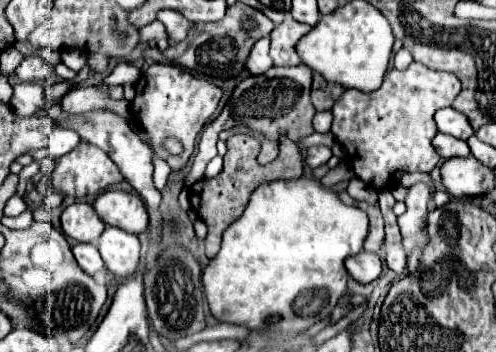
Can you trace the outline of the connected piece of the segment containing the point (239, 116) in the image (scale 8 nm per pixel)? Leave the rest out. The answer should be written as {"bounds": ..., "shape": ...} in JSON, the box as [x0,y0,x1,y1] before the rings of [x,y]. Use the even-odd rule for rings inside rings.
{"bounds":[185,64,315,186],"shape":[[[305,64],[299,66],[273,66],[269,68],[265,74],[259,76],[249,76],[245,80],[241,80],[235,90],[231,100],[225,104],[225,108],[221,110],[221,114],[203,130],[201,138],[199,138],[199,146],[197,146],[197,156],[193,160],[191,172],[185,176],[185,186],[195,184],[197,180],[203,178],[205,174],[205,166],[207,162],[217,156],[217,136],[221,130],[229,130],[233,126],[247,126],[249,130],[259,132],[263,138],[279,142],[279,138],[285,134],[289,140],[299,140],[303,136],[309,136],[313,132],[311,120],[315,116],[315,108],[311,104],[309,92],[311,92],[311,76],[313,70]]]}

